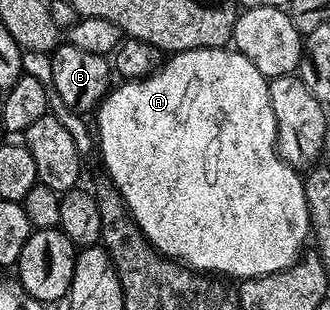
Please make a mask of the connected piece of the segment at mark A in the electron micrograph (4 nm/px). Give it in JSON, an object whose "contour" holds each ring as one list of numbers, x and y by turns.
{"contour":[[206,46,172,53,159,69,147,77,120,81,99,103,94,117,96,116,95,126,99,129,99,150,103,153,106,177,119,189,119,194,135,218,136,224,143,229,143,234,160,255,178,260,196,272,206,272,211,276,228,274,229,277,235,278,234,280,242,280,260,278,262,274,272,274,289,268,304,253,303,241,306,238,308,241,309,238,311,213,307,211,307,197,303,191,300,171,280,157,279,148,276,146,278,122,274,118,268,83,268,79,264,78,261,72,257,72,255,65,238,50]]}

